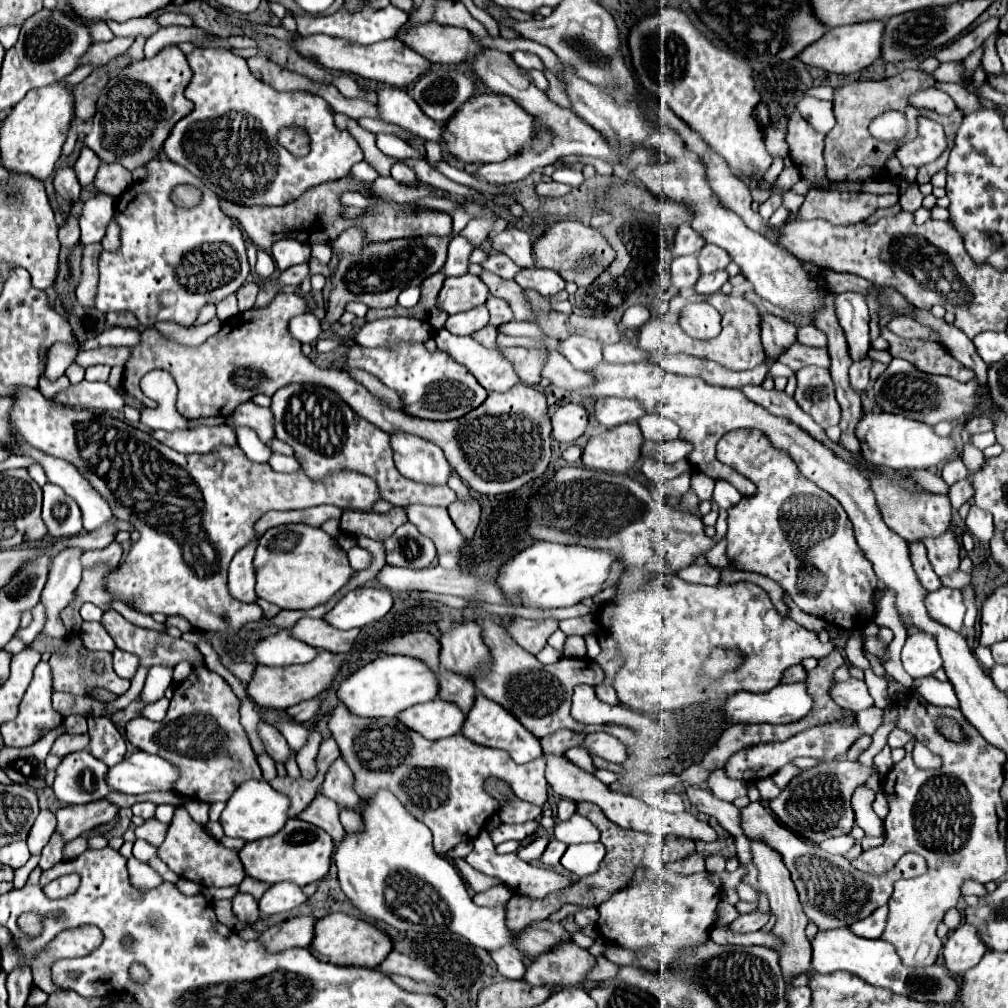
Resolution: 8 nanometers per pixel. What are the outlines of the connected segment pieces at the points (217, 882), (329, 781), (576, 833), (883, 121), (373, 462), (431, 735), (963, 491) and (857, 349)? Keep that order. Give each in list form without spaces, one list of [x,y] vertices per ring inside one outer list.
[[[182,806],[174,812],[174,818],[170,822],[164,844],[158,846],[158,858],[180,878],[192,880],[192,882],[206,886],[206,888],[210,888],[210,886],[216,886],[216,888],[238,886],[242,882],[242,878],[246,876],[242,862],[238,858],[238,852],[224,848],[218,840],[214,840],[200,824],[196,824],[190,818],[190,814]]]
[[[338,758],[330,766],[330,770],[326,772],[326,780],[324,780],[322,788],[320,788],[320,794],[332,798],[342,808],[356,810],[360,806],[360,796],[354,794],[352,782],[354,782],[354,776],[352,776],[348,764],[344,764],[342,758]]]
[[[578,812],[568,822],[558,822],[554,828],[554,836],[564,844],[580,844],[580,842],[596,842],[598,830],[592,822],[588,822]]]
[[[888,112],[878,116],[870,130],[880,140],[900,140],[906,134],[906,118],[900,112]]]
[[[288,384],[272,396],[270,408],[276,418],[276,438],[294,448],[294,458],[310,478],[318,480],[336,470],[364,472],[376,478],[384,500],[404,508],[410,504],[446,508],[456,500],[456,494],[448,486],[430,486],[404,478],[392,462],[392,448],[388,444],[390,436],[360,418],[334,390],[326,386]]]
[[[440,698],[416,704],[398,714],[398,720],[404,726],[416,730],[418,734],[424,734],[424,738],[428,740],[440,740],[458,734],[464,718],[466,716],[462,714],[462,710],[452,706],[452,702],[444,702]]]
[[[960,480],[960,482],[952,484],[948,496],[950,496],[952,508],[958,510],[964,502],[968,502],[968,500],[972,498],[972,482],[968,482],[968,480]]]
[[[844,292],[836,296],[836,316],[840,320],[840,326],[844,328],[850,356],[852,360],[864,358],[870,350],[870,338],[868,338],[868,306],[864,302],[864,296],[858,292]]]

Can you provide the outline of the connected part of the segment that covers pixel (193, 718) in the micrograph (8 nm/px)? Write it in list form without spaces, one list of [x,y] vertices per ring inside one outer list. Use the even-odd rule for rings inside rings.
[[[198,660],[192,664],[190,676],[182,684],[176,684],[166,718],[162,722],[152,722],[152,720],[138,716],[126,724],[126,738],[138,750],[144,750],[148,754],[156,754],[180,770],[180,778],[172,786],[172,790],[176,794],[190,798],[190,800],[202,800],[208,804],[226,802],[242,782],[246,782],[250,778],[262,780],[262,770],[258,766],[256,754],[250,746],[250,740],[240,724],[238,710],[240,710],[240,700],[236,698],[236,694],[228,686],[228,682],[220,674],[210,670],[204,660],[202,662]]]

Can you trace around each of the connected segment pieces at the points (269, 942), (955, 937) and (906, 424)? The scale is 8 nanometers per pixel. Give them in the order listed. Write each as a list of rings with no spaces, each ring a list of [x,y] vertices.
[[[298,916],[286,922],[274,924],[258,936],[258,942],[272,954],[288,950],[288,948],[308,948],[314,938],[314,922],[312,916]]]
[[[960,924],[944,944],[944,968],[952,976],[962,976],[966,970],[976,966],[984,956],[986,946],[976,938],[976,930],[968,924]]]
[[[868,412],[856,424],[856,436],[862,444],[862,458],[868,464],[884,466],[890,470],[916,470],[916,468],[932,468],[940,462],[946,462],[954,452],[952,438],[940,438],[934,434],[932,426],[924,426],[922,422],[904,418],[900,414],[890,412]]]

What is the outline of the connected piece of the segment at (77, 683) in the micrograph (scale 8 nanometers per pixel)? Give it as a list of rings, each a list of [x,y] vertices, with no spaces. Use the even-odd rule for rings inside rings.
[[[66,640],[66,642],[68,642],[68,650],[64,654],[52,654],[52,658],[48,662],[50,668],[52,668],[52,688],[56,692],[70,692],[70,694],[76,694],[76,696],[78,694],[84,696],[86,688],[100,686],[100,688],[110,690],[116,696],[122,696],[130,688],[130,680],[124,680],[124,678],[116,676],[116,672],[112,670],[112,654],[108,654],[108,652],[88,652],[86,658],[80,658],[78,648],[82,646],[82,640]],[[96,660],[104,662],[104,670],[102,672],[96,672],[92,668],[92,664]]]

